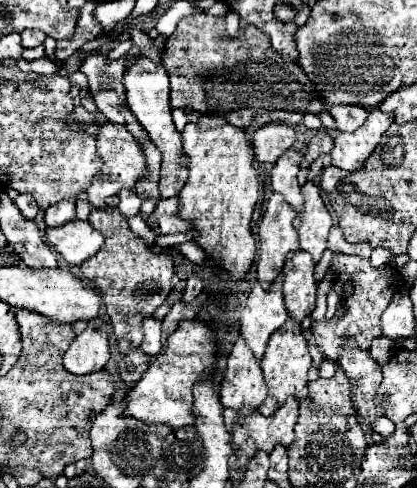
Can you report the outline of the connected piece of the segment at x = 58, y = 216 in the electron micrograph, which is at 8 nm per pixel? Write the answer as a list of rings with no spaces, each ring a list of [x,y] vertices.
[[[59,201],[45,211],[47,227],[63,227],[75,219],[75,201]]]

